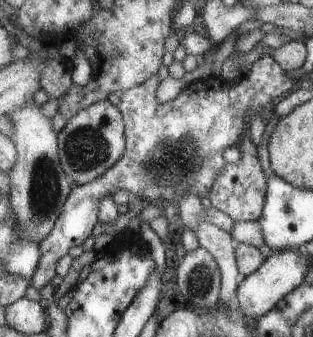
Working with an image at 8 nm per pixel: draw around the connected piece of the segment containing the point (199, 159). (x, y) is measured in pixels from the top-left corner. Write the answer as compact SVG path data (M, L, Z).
M264 55L252 63L249 73L241 74L234 81L224 80L220 75L207 76L188 83L172 100L163 103L155 99L159 83L157 75L146 79L145 82L141 82L130 90L109 92L106 99L122 112L125 135L123 155L117 163L111 165L106 174L102 174L91 182L76 184L70 189L53 228L39 242L39 247L42 248L42 258L39 259L38 269L34 275L31 275L30 285L40 291L54 277L57 259L61 255L66 255L70 248L81 246L87 236L92 233L93 226L98 221L97 203L101 197L114 194L121 189L129 191L131 198L134 196L141 198L143 205L151 201L158 201L161 204L169 202L175 205L177 199L181 199L185 193L195 195L197 198L206 197L209 187L213 185L215 177L219 175L221 167L226 163L221 155L227 147L239 141L245 129L245 119L249 115L259 113L263 109L263 103L269 104L272 98L287 95L286 91L289 91L289 87L295 80L297 79L290 78L287 72L283 72L282 67L270 55Z

